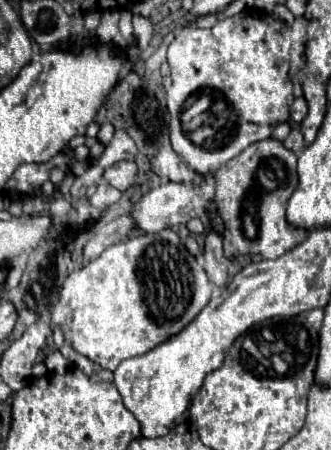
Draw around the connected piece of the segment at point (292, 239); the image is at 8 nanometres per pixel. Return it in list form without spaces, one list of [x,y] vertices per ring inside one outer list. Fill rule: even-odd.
[[[264,139],[246,147],[238,157],[222,165],[214,173],[216,207],[224,219],[224,255],[228,259],[238,253],[258,253],[264,259],[276,259],[302,243],[306,229],[296,229],[286,221],[286,201],[298,185],[296,155],[280,141]]]

